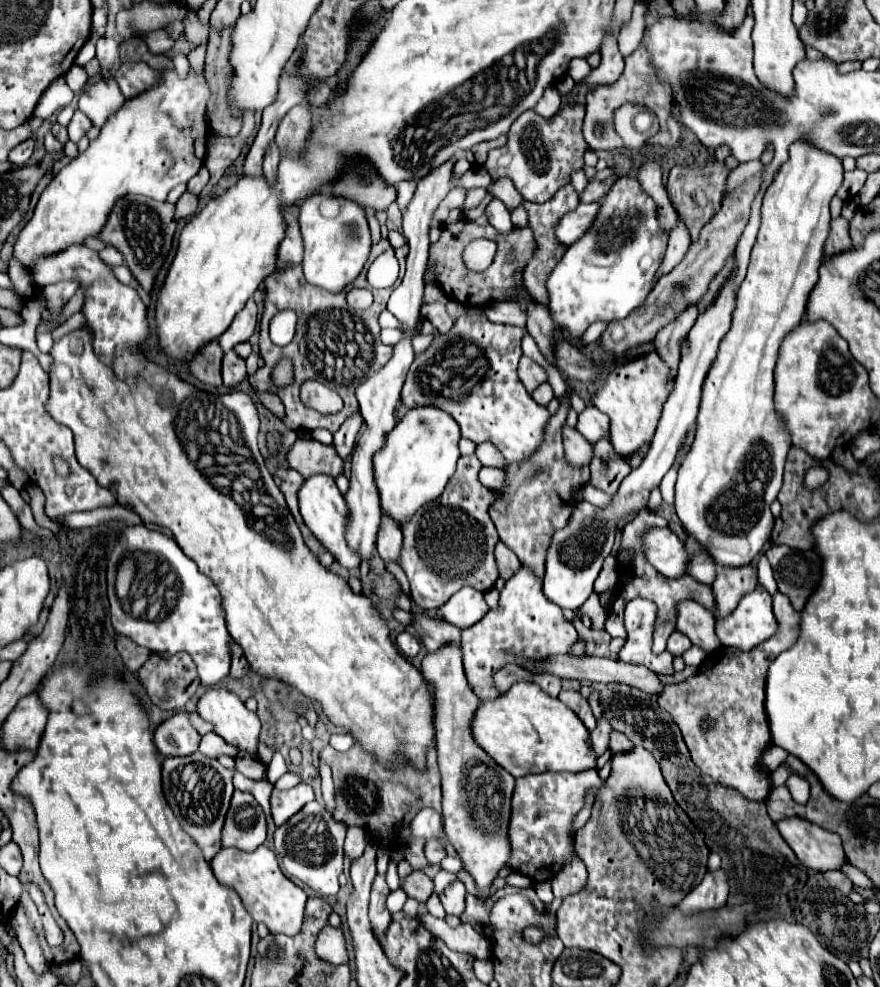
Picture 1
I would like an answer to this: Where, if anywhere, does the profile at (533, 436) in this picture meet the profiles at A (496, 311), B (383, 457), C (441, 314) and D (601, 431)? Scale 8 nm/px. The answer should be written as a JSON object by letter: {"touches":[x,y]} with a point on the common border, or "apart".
{"A":{"touches":[503,324]},"B":{"touches":[444,412]},"C":{"touches":[449,330]},"D":"apart"}

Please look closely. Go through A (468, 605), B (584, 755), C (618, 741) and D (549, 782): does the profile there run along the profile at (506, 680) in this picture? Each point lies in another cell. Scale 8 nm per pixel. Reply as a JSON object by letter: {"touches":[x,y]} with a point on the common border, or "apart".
{"A":"apart","B":{"touches":[515,682]},"C":"apart","D":"apart"}

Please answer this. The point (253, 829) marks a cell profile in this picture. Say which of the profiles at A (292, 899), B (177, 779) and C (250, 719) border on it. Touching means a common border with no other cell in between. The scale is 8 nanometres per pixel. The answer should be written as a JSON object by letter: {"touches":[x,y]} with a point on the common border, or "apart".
{"A":{"touches":[242,849]},"B":{"touches":[225,818]},"C":"apart"}

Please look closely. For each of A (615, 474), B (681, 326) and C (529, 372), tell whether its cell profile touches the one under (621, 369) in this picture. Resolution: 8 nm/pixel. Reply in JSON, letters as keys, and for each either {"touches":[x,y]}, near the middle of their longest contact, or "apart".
{"A":{"touches":[616,450]},"B":{"touches":[665,363]},"C":"apart"}

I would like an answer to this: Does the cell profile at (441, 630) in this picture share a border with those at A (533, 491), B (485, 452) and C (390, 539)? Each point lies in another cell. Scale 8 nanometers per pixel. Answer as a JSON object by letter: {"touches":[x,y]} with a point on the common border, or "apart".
{"A":"apart","B":"apart","C":"apart"}

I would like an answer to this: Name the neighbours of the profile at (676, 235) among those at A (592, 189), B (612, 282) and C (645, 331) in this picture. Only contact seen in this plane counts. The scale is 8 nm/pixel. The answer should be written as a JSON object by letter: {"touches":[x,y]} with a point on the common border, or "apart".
{"A":"apart","B":{"touches":[663,258]},"C":{"touches":[678,263]}}

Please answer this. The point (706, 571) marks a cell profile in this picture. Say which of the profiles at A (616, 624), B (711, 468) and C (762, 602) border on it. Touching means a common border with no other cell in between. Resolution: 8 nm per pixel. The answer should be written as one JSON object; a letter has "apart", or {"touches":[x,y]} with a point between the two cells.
{"A":{"touches":[697,580]},"B":{"touches":[704,550]},"C":"apart"}

